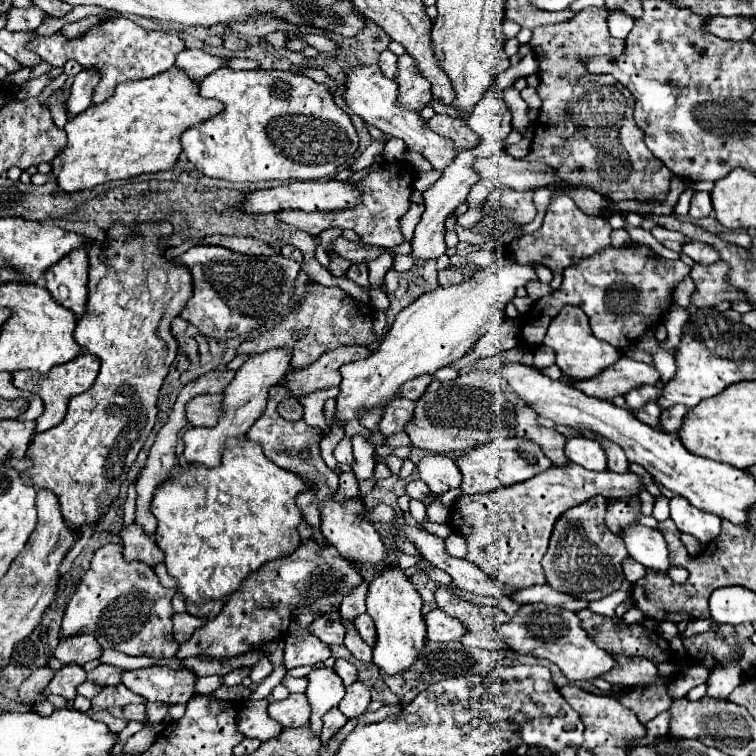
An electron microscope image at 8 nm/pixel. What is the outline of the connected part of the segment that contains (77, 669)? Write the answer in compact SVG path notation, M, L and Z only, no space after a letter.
M67 664L63 666L55 678L49 682L49 686L43 690L45 694L59 694L63 698L67 698L67 702L71 704L77 696L77 686L87 678L85 670L77 664Z

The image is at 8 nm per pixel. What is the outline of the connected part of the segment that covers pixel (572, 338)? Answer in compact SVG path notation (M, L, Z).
M565 306L549 324L547 328L547 336L543 340L545 346L553 348L557 354L557 366L563 372L565 380L587 380L597 376L603 368L615 364L619 360L619 352L617 348L613 348L611 344L597 340L593 336L593 332L589 330L589 318L581 308L575 306Z

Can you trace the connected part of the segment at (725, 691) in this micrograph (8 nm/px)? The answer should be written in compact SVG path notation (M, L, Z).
M735 646L735 656L727 666L715 668L707 680L709 696L713 698L727 698L733 688L741 684L741 648Z

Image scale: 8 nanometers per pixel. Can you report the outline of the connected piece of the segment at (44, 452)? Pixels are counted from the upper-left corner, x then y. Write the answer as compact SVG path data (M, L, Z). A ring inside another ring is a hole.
M169 222L145 224L145 226L141 224L141 226L133 226L133 230L129 230L129 226L113 224L113 226L109 228L109 232L107 232L109 244L93 244L93 246L89 248L89 302L87 302L85 316L83 316L83 318L79 320L79 324L77 324L75 340L77 340L77 344L79 344L81 348L85 348L89 354L95 354L95 356L101 360L101 370L99 370L99 376L97 376L95 384L93 384L87 392L83 392L83 394L71 398L63 422L61 422L59 426L51 428L51 430L47 430L47 432L41 432L41 434L35 436L35 440L33 440L33 444L31 444L29 452L27 452L27 458L31 458L33 468L29 468L27 472L23 472L23 480L25 480L27 484L37 486L37 488L51 490L51 492L57 496L57 500L59 500L59 504L61 504L63 520L65 520L67 526L69 526L73 532L77 532L79 536L81 536L81 530L83 530L83 528L89 528L89 526L95 526L95 524L101 522L101 518L103 518L105 512L109 510L111 502L117 498L119 486L127 480L129 466L135 462L135 458L137 458L137 454L139 454L139 450L141 450L141 446L143 446L147 434L151 432L151 428L153 428L153 424L155 424L155 418L157 418L157 394L159 394L159 388L161 388L161 384L163 384L163 380L165 380L165 376L167 376L167 372L169 372L169 366L173 364L173 360L175 360L175 356L177 356L177 340L175 340L173 334L171 334L171 320L173 320L175 316L181 314L183 306L185 306L187 300L191 298L191 294L193 294L193 286L191 286L193 278L191 278L191 274L189 274L189 270L187 270L185 266L173 266L171 260L165 258L165 254L163 254L165 248L163 248L161 242L163 242L163 238L167 238L167 236L171 236L171 234L173 234L173 230L171 230L171 224L169 224ZM101 252L105 252L105 258L103 258L103 260L99 258Z

